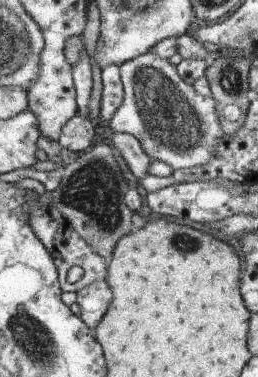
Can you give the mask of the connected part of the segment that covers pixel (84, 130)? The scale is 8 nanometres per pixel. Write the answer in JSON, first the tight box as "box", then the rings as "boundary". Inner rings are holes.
{"box":[59,114,95,152],"boundary":[[[76,114],[67,121],[59,137],[60,146],[73,152],[83,152],[89,149],[95,136],[91,119]]]}

